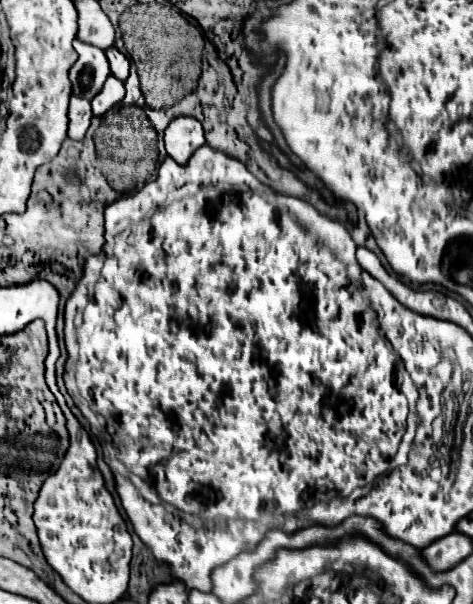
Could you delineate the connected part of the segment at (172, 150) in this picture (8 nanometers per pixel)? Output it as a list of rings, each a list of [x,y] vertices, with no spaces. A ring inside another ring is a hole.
[[[192,116],[174,118],[164,132],[164,144],[166,144],[168,156],[172,156],[178,164],[186,164],[188,158],[202,144],[206,144],[202,124]]]

